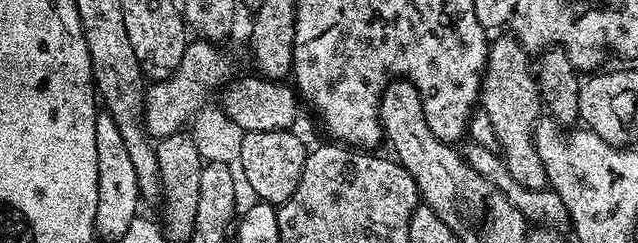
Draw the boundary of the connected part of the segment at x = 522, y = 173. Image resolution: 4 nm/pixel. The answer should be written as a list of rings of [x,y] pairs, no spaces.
[[[515,37],[509,39],[494,38],[489,45],[489,56],[485,62],[485,75],[481,78],[480,110],[491,117],[493,132],[497,138],[500,154],[503,156],[507,169],[511,169],[511,177],[519,181],[519,185],[527,185],[527,189],[546,189],[549,179],[549,171],[546,160],[539,157],[535,142],[535,128],[538,119],[543,115],[543,100],[535,67],[529,64],[530,52],[522,47],[521,42]]]

